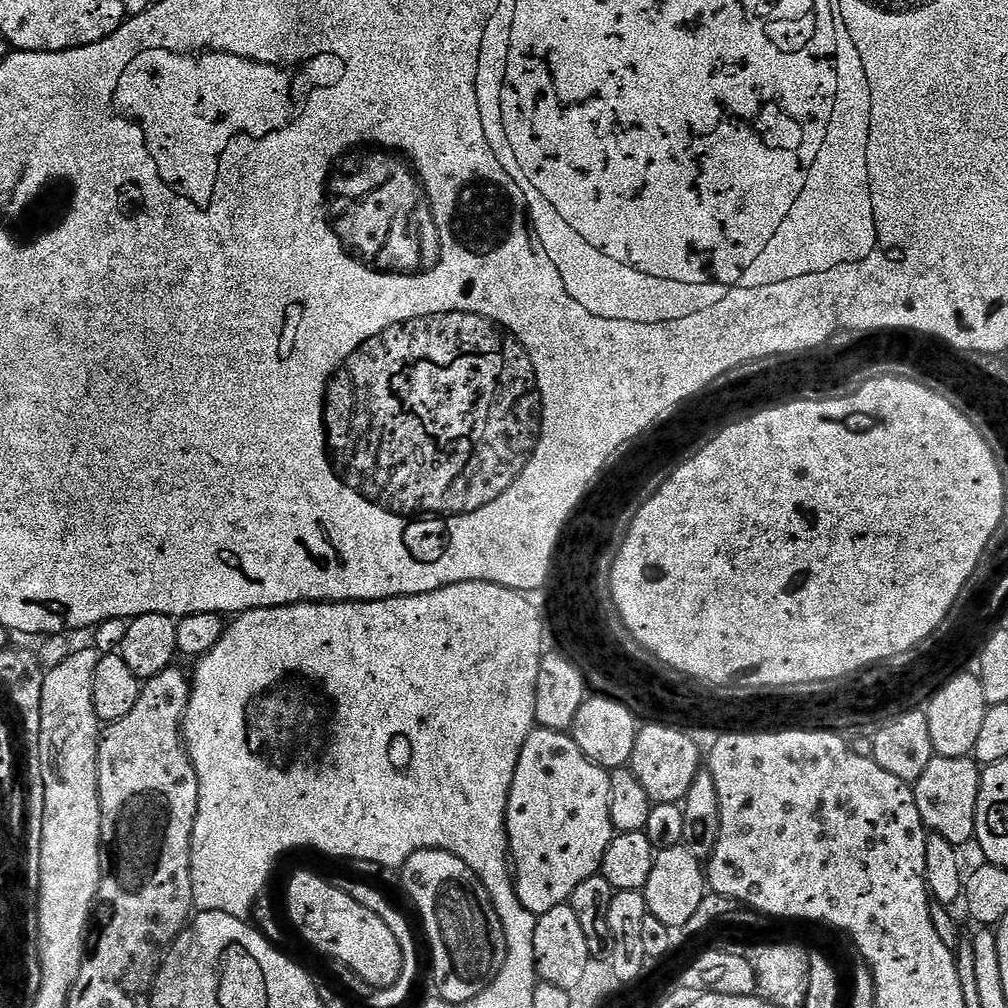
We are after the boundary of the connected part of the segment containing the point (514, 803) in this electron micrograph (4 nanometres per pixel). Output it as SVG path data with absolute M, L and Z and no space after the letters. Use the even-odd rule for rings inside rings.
M535 727L532 733L526 738L522 746L522 754L518 758L518 766L514 770L514 782L510 786L510 796L508 798L508 809L504 819L504 827L508 834L508 850L510 853L511 863L514 865L514 881L516 884L516 893L526 906L536 917L546 914L546 910L554 910L554 906L567 904L572 899L574 889L581 882L586 882L586 878L597 875L600 871L600 863L606 854L606 846L610 846L614 829L612 819L610 818L610 772L609 769L598 766L582 750L578 750L578 742L572 740L568 732L555 732L549 728Z

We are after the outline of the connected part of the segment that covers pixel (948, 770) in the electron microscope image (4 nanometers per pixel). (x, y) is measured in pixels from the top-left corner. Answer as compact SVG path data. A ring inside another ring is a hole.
M933 755L930 766L922 770L922 778L918 778L914 785L918 814L922 814L922 822L929 833L941 835L953 845L970 842L976 835L976 811L978 810L978 790L980 789L980 774L982 768L972 756L946 758Z

